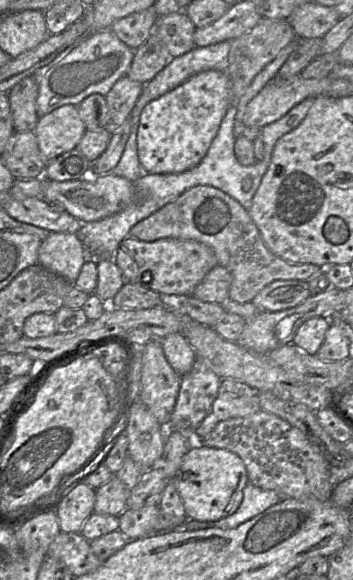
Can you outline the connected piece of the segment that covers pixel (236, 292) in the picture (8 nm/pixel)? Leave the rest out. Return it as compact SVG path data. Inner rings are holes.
M201 185L187 190L175 201L138 222L128 236L144 242L181 239L209 246L218 265L229 270L232 275L229 299L241 304L251 302L263 288L274 281L307 281L322 271L317 265L295 265L270 252L249 212L235 199L212 186Z

